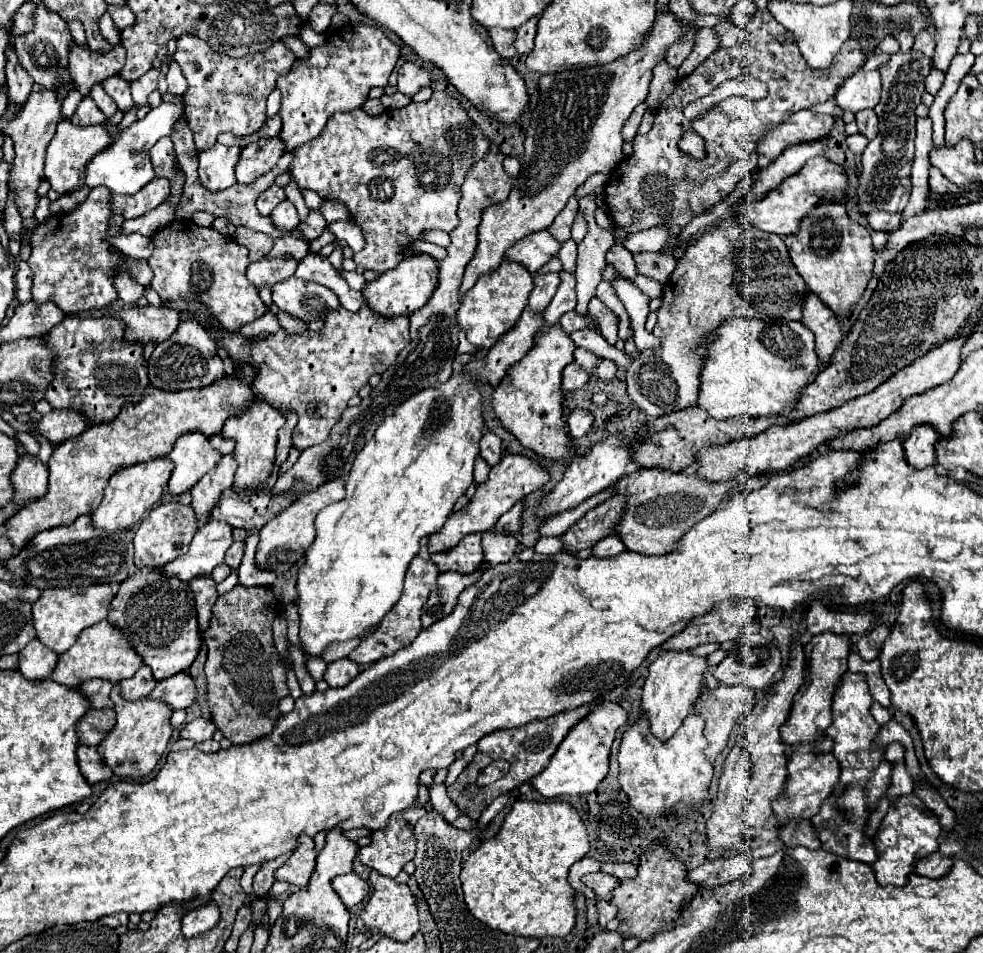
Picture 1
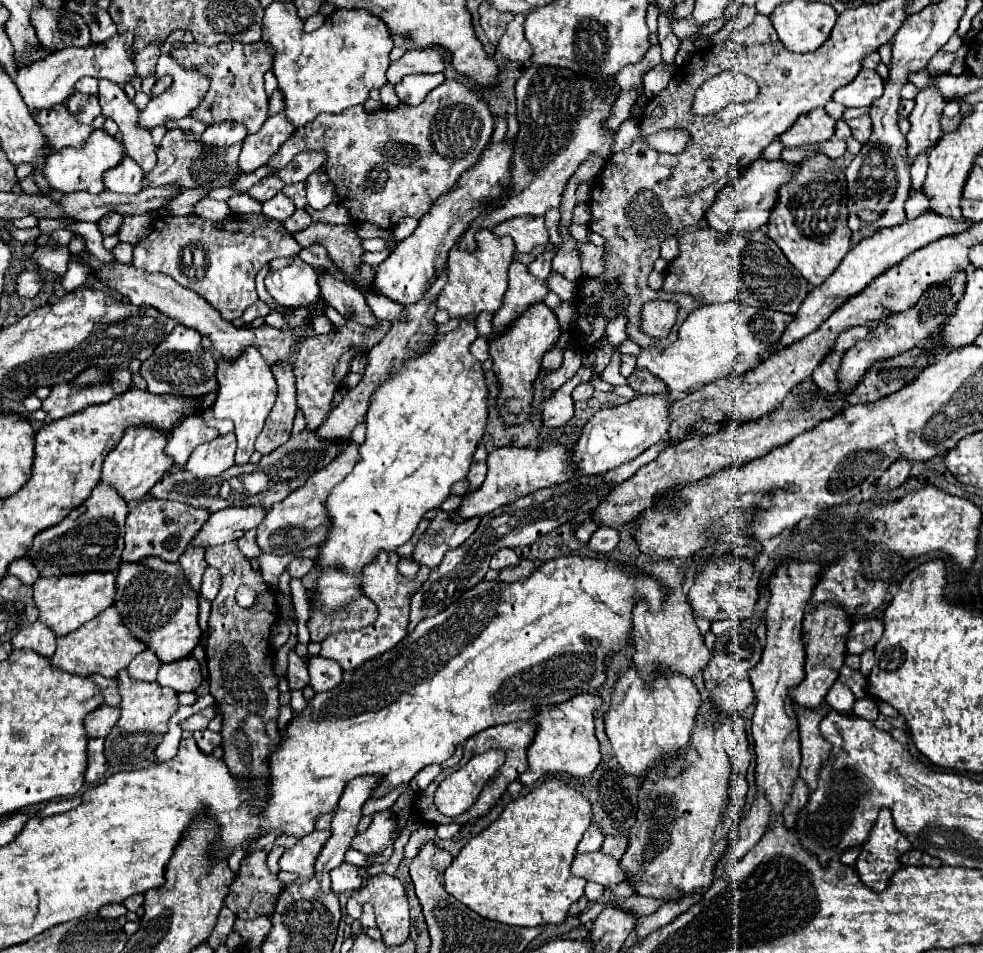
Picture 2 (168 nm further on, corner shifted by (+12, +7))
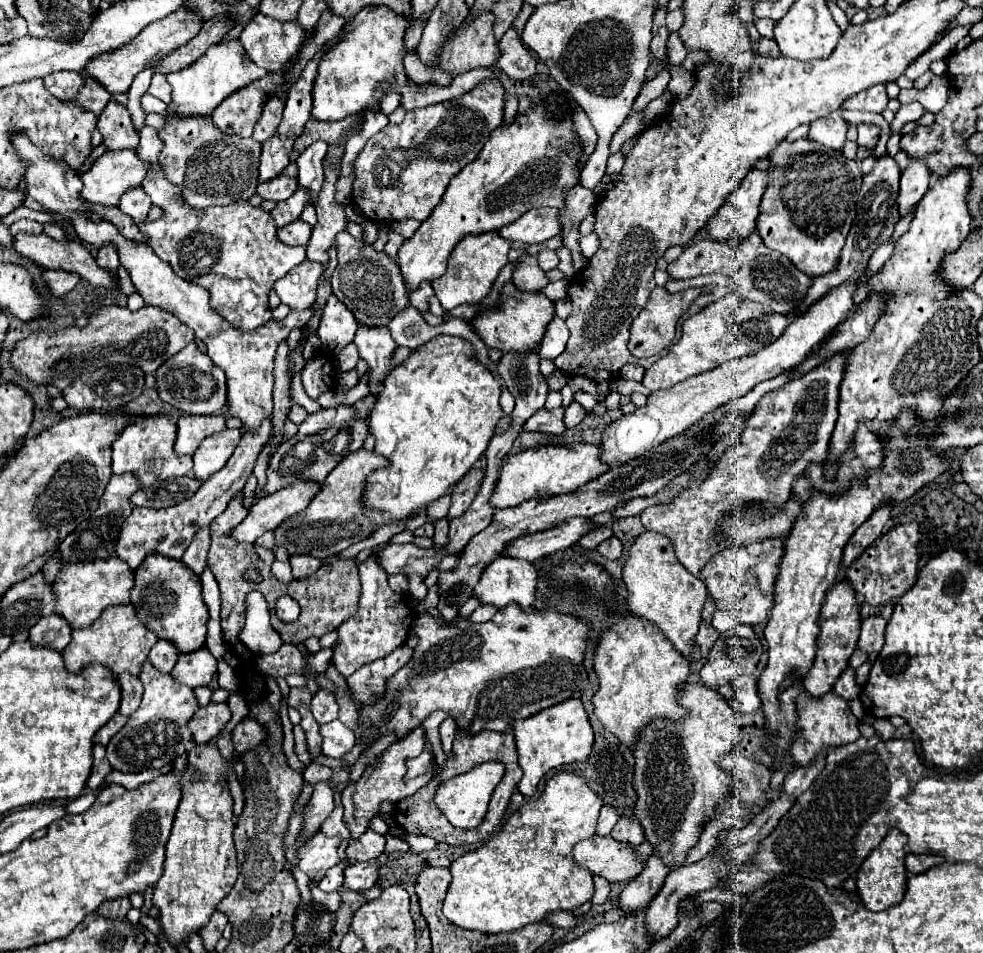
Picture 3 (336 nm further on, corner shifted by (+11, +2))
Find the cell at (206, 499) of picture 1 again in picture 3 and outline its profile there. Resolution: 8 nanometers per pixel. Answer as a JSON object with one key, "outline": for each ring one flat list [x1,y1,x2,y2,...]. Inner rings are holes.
{"outline":[[225,430,219,434,213,434,201,442,197,452,193,454,193,474,199,480,207,480,217,470,225,466,225,462,231,458,237,442,241,440,241,430]]}

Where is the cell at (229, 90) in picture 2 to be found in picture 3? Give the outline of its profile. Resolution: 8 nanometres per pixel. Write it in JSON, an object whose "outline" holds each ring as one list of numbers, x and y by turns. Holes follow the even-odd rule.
{"outline":[[269,96,263,102,263,112,261,118,255,124,255,132,253,132,253,140,257,142,265,142,267,138,271,138,277,130,277,124,281,120,281,110,283,110,283,102,277,96]]}

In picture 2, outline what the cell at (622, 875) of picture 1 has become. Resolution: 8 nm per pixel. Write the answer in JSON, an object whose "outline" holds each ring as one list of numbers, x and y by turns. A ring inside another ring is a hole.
{"outline":[[608,835,608,837,604,839,604,843,602,843,604,853,612,855,614,859,622,859,626,847,628,847,628,839,626,839,626,837,620,837,620,835]]}

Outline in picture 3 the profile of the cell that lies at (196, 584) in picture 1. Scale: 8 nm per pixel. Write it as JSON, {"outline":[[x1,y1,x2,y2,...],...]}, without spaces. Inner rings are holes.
{"outline":[[209,528,199,530,197,538,193,538,193,542,189,544,189,548,185,550,185,554,181,556,181,562,195,572,197,576,201,576,201,572,207,568,207,552,209,552]]}

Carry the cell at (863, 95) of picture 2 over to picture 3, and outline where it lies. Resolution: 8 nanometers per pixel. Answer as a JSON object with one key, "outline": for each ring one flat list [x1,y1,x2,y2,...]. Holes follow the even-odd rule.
{"outline":[[883,84,871,86,841,104,841,110,869,110,869,112,883,112,887,108,889,96]]}

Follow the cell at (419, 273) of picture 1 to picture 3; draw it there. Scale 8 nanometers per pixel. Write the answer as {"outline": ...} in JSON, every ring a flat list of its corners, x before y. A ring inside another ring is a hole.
{"outline":[[537,106,529,108,523,116,515,116,511,124,501,124,493,130,477,160,467,164,449,182,431,216,421,222,419,230,399,248,397,266,407,290,413,292,421,282,441,278,447,270,449,254,467,234,499,230,531,208,561,206,565,190,579,182,575,176,577,170,573,170,577,150,581,150,577,134,569,134,569,126,545,122,545,118,537,114]]}

